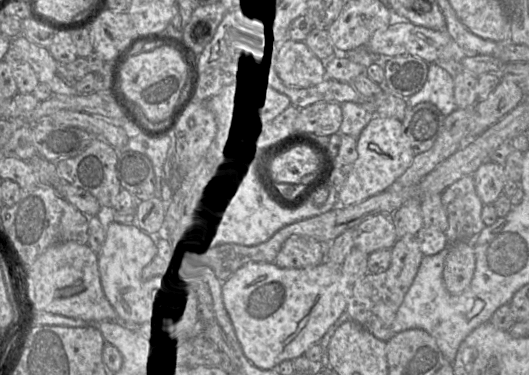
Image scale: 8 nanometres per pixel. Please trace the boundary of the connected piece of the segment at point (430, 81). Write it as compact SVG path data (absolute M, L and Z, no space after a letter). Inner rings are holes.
M430 64L427 80L417 93L409 96L406 101L409 107L422 102L434 104L446 116L457 109L454 99L454 81L451 70L437 64Z

